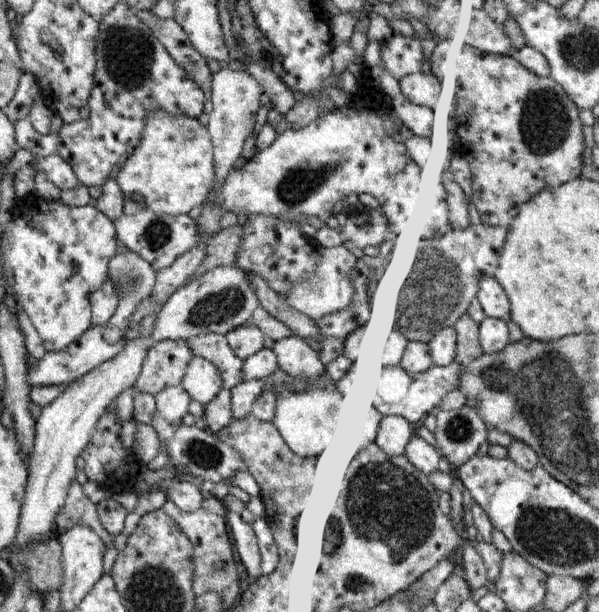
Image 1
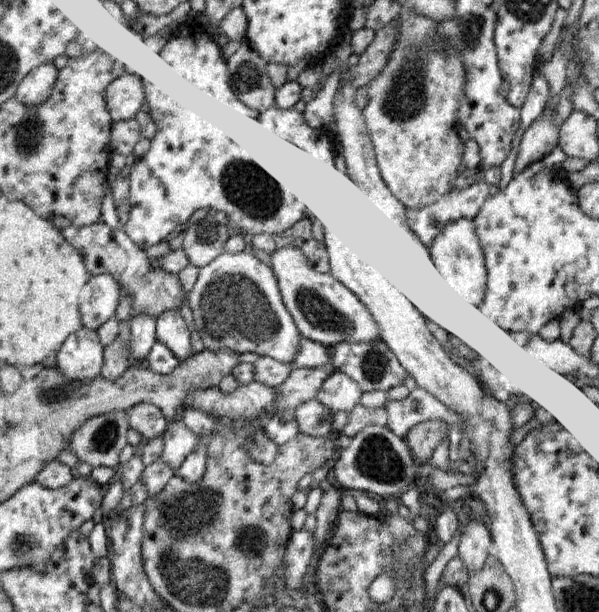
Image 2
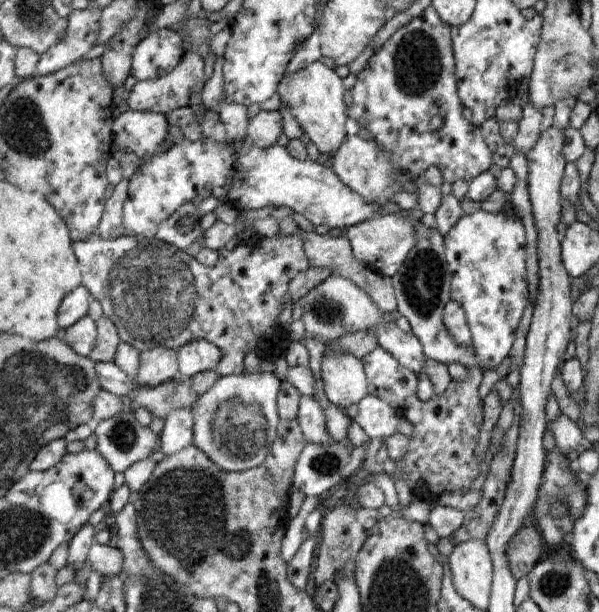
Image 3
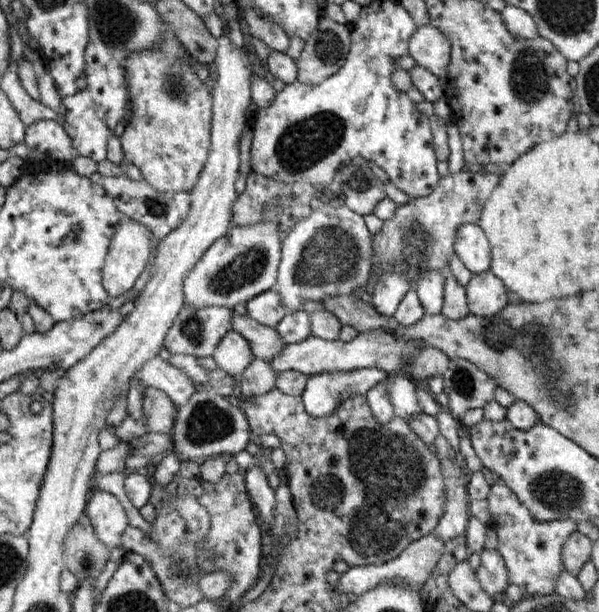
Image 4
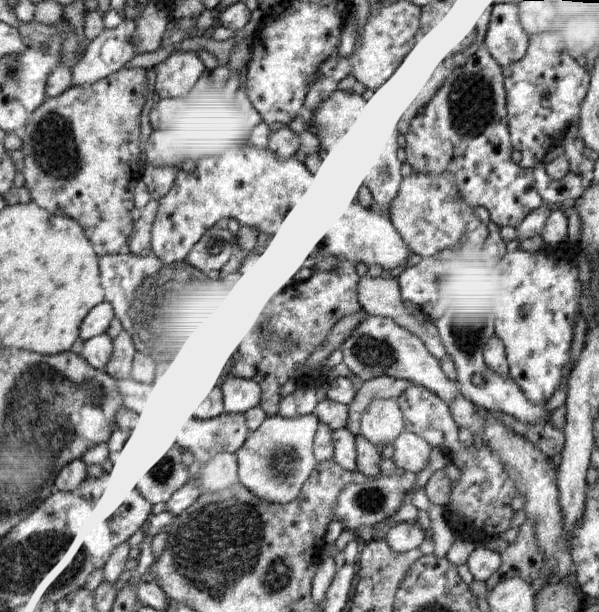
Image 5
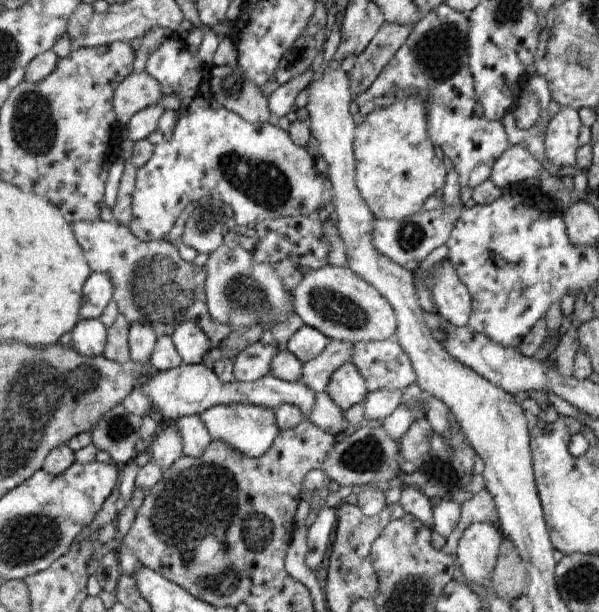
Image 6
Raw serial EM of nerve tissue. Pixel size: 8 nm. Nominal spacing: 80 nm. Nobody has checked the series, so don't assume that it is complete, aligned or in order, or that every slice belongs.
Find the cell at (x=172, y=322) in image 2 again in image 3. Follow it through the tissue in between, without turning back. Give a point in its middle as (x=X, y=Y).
(x=199, y=357)

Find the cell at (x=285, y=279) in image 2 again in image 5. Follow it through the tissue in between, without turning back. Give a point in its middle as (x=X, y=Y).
(x=377, y=348)

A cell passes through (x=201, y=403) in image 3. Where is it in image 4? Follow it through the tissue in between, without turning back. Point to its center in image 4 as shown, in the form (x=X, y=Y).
(x=322, y=393)

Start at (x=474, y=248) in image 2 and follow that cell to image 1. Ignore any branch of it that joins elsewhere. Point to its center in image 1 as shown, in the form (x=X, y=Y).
(x=103, y=303)

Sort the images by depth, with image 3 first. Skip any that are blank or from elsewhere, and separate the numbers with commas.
3, 5, 1, 6, 4, 2

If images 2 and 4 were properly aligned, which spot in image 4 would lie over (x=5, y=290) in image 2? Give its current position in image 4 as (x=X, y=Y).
(x=558, y=231)

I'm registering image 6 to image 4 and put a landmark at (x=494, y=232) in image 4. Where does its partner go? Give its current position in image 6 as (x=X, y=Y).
(x=79, y=277)

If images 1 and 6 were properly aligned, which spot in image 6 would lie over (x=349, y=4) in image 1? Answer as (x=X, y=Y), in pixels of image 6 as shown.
(x=213, y=7)

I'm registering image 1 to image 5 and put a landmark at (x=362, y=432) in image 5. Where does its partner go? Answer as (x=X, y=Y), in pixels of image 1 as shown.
(x=222, y=389)

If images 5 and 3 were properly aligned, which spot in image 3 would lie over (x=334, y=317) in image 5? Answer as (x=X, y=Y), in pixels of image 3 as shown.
(x=289, y=274)

